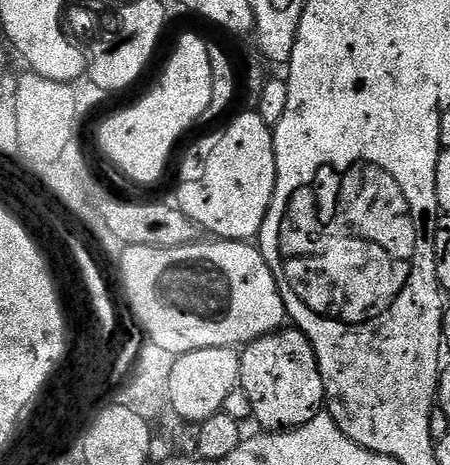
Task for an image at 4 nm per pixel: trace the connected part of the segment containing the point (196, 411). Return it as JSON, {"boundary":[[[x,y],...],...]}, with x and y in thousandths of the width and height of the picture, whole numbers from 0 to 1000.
{"boundary":[[[456,748],[453,753],[427,753],[407,766],[387,770],[382,804],[373,804],[373,877],[398,895],[398,905],[416,914],[442,914],[462,899],[471,899],[482,886],[493,884],[498,862],[516,839],[531,832],[533,778],[531,759],[518,748]]]}

